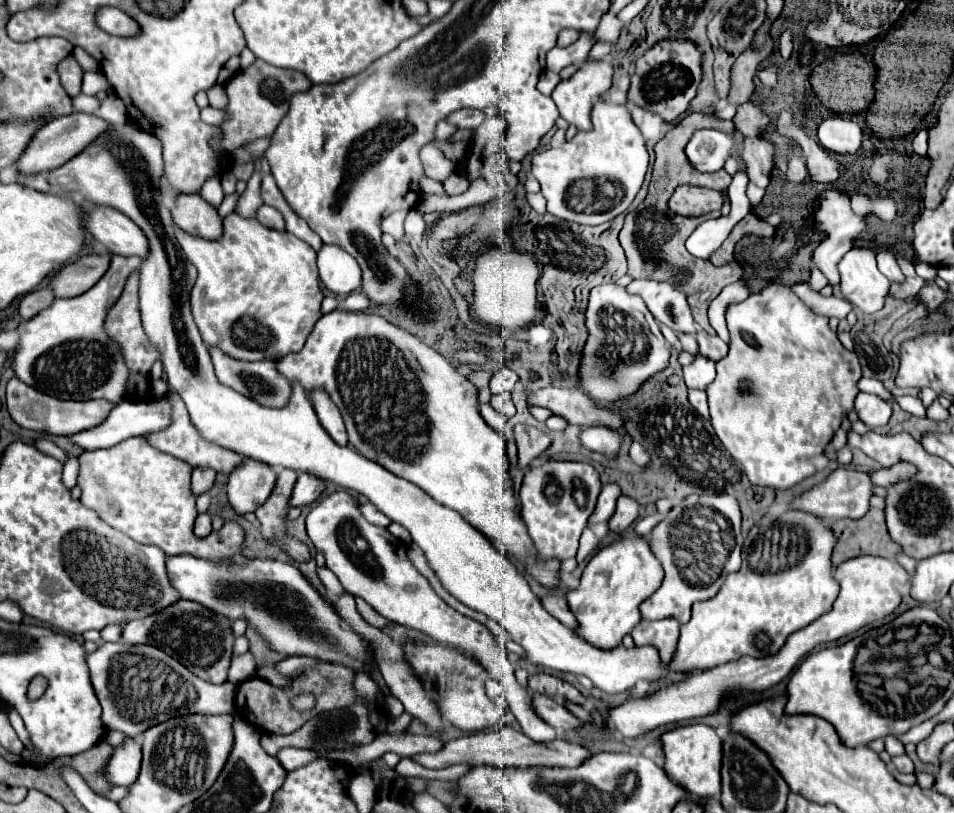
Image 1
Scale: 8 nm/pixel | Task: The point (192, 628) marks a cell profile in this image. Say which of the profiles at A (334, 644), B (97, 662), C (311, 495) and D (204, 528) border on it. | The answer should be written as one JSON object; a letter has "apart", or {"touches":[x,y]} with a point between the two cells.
{"A":{"touches":[208,608]},"B":{"touches":[177,660]},"C":"apart","D":"apart"}

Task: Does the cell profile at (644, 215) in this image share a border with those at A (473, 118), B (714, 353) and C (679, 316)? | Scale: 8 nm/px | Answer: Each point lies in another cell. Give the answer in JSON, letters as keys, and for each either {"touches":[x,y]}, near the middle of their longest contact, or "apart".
{"A":"apart","B":{"touches":[707,332]},"C":{"touches":[679,290]}}

